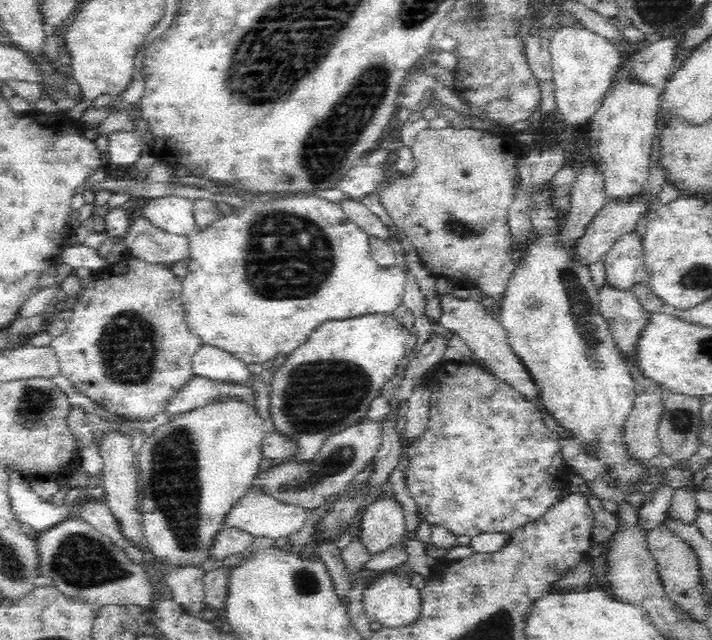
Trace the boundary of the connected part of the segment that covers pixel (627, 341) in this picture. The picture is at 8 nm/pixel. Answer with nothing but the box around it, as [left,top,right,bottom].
[599,284,650,366]

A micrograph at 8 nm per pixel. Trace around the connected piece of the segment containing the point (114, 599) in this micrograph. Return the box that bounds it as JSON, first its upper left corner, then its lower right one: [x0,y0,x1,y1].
[36,518,154,607]

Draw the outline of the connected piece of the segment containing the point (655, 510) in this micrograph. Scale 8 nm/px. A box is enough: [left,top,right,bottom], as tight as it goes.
[636,485,674,533]

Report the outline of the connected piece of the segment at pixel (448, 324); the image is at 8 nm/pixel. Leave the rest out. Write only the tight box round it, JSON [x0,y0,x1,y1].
[438,292,536,402]

